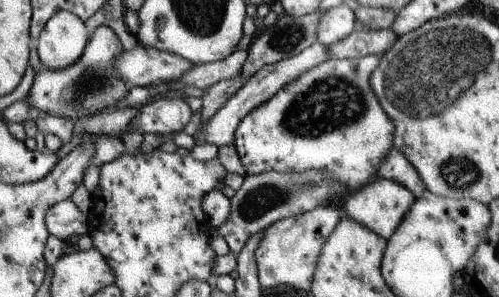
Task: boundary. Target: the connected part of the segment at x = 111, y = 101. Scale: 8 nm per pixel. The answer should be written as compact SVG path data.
M97 26L81 57L73 65L65 69L45 69L39 66L39 71L34 74L33 83L25 97L29 99L29 108L37 109L46 115L61 115L73 122L81 117L93 116L99 111L109 112L113 105L120 104L123 95L127 95L129 89L121 79L113 77L111 61L121 49L121 43L109 27Z

